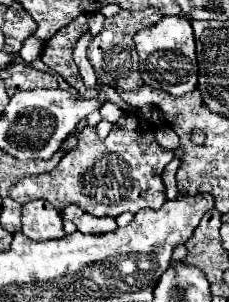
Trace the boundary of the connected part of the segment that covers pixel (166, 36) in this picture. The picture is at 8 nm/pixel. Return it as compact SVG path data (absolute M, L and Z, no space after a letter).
M162 17L156 25L150 25L134 35L134 45L140 59L140 75L146 85L166 91L170 95L184 95L192 89L196 89L196 45L194 45L194 33L192 25L184 17Z

